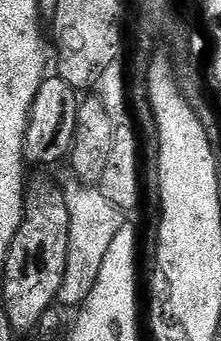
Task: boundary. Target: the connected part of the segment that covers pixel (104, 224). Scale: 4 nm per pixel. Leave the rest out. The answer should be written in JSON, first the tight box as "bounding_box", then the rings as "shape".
{"bounding_box":[57,180,126,308],"shape":[[[72,180],[72,183],[66,184],[63,189],[67,210],[70,213],[70,241],[67,246],[66,272],[57,301],[61,305],[64,303],[74,308],[82,304],[89,296],[90,290],[94,288],[102,262],[105,261],[114,238],[125,227],[126,220],[125,213],[120,208],[114,207],[95,185]]]}

